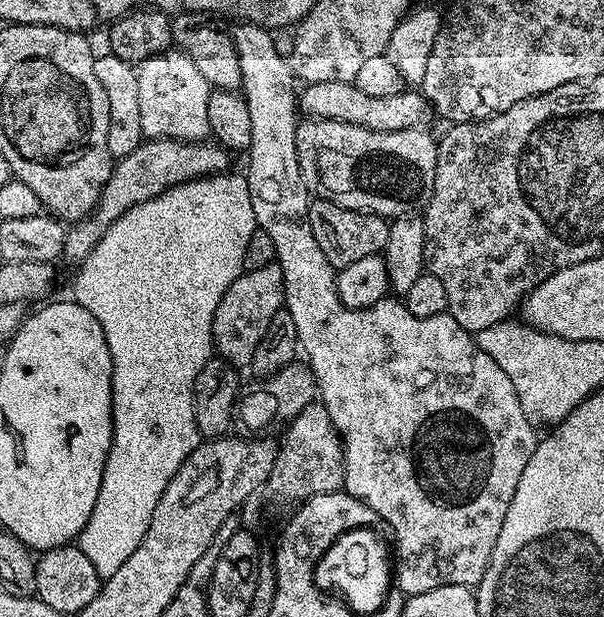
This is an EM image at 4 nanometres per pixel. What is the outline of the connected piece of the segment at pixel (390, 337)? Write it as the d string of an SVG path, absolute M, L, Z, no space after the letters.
M237 23L231 29L231 36L235 45L235 51L239 57L239 71L241 72L241 88L247 111L251 111L251 147L247 151L249 157L249 173L244 174L245 182L251 195L251 207L255 211L257 228L267 231L271 235L271 243L275 243L277 252L276 264L283 271L283 283L285 284L285 304L291 319L295 319L295 331L297 332L297 344L303 350L304 360L313 377L317 380L317 391L325 410L331 415L333 426L341 434L341 444L345 447L345 483L344 492L350 493L355 499L359 499L375 515L384 519L386 526L393 528L393 537L397 540L395 547L395 585L405 592L405 595L422 593L423 591L435 591L435 587L444 585L467 585L475 587L479 582L486 580L489 571L489 560L495 551L495 545L499 539L499 531L503 531L503 523L507 519L507 507L515 499L515 491L519 487L519 479L523 479L523 470L535 451L539 440L538 430L523 415L523 407L519 403L519 395L515 395L515 387L511 387L511 379L507 379L503 367L478 347L474 334L467 332L449 312L431 315L430 317L416 317L400 300L389 301L383 299L375 303L370 309L348 309L341 301L341 295L337 291L337 273L335 267L323 255L319 243L315 243L315 235L311 231L309 222L309 206L311 194L305 185L305 180L299 167L299 155L297 154L297 126L299 124L299 93L293 90L295 74L290 58L285 57L277 50L273 37L268 28L257 23Z

